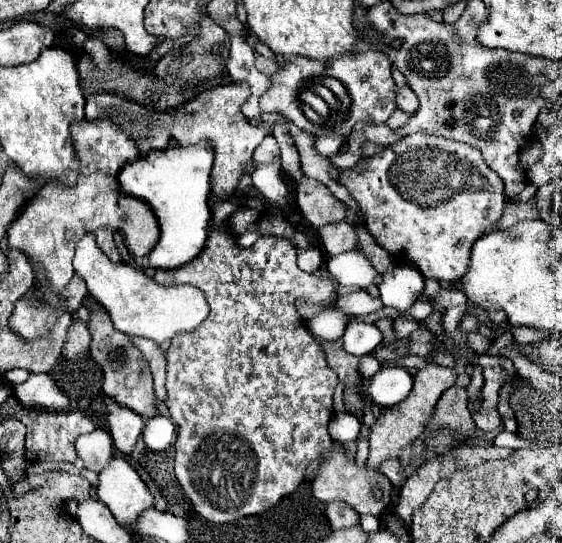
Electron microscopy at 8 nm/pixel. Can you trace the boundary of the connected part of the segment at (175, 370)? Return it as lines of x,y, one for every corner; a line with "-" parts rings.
217,228
209,230
207,244
197,258
193,258
191,262
183,264
177,270
157,270
155,280
163,286
171,286
171,284
197,286
199,290
205,292
209,308
211,308
209,316
193,332
183,332
183,334
175,336
171,340
171,346
169,346
167,354
165,354
167,356
167,394
169,394
167,408
169,408
173,424
177,426
175,476
177,476
183,492
191,500
193,510
197,514
201,514
205,520
213,522
213,524
225,524
225,522
233,522
233,520
243,518
243,516
265,512
271,506
275,506
283,496
295,492
297,486
303,482
307,464
311,460
319,460
321,454
331,448
331,436
327,432
327,424
333,416
333,390
337,386
337,374
327,366
323,348
307,332
305,320
295,310
295,300
303,298
303,300
309,300
309,302
325,302
335,292
335,286
333,286
331,280
325,280
325,278
319,278
315,274
307,274
307,272
299,270
297,248
285,238
263,234
263,236
259,236
259,240
251,248
239,248
237,238
231,232
217,230

